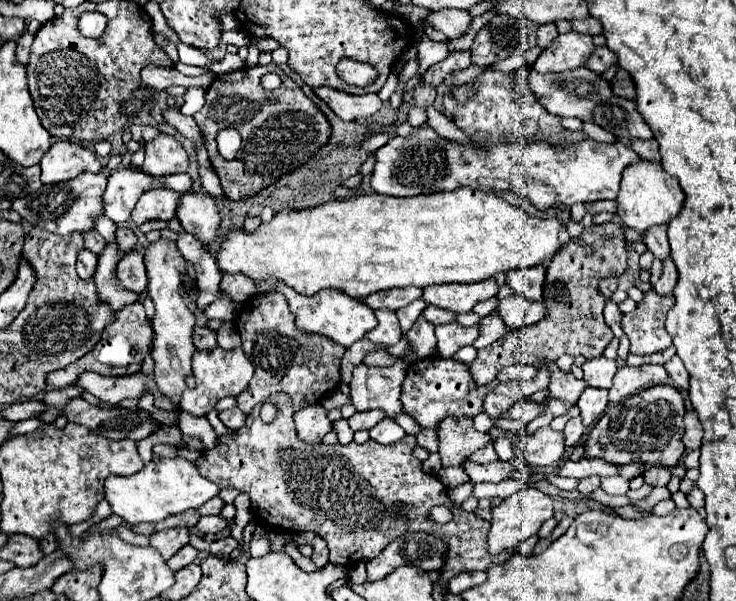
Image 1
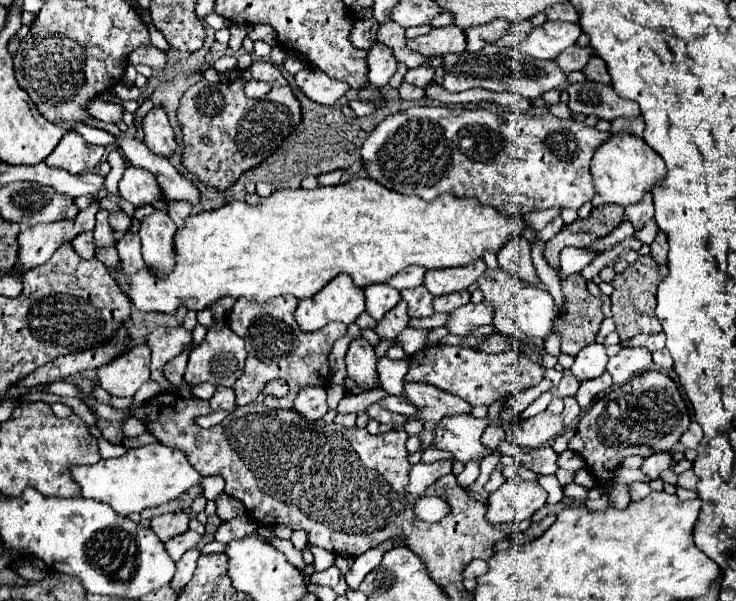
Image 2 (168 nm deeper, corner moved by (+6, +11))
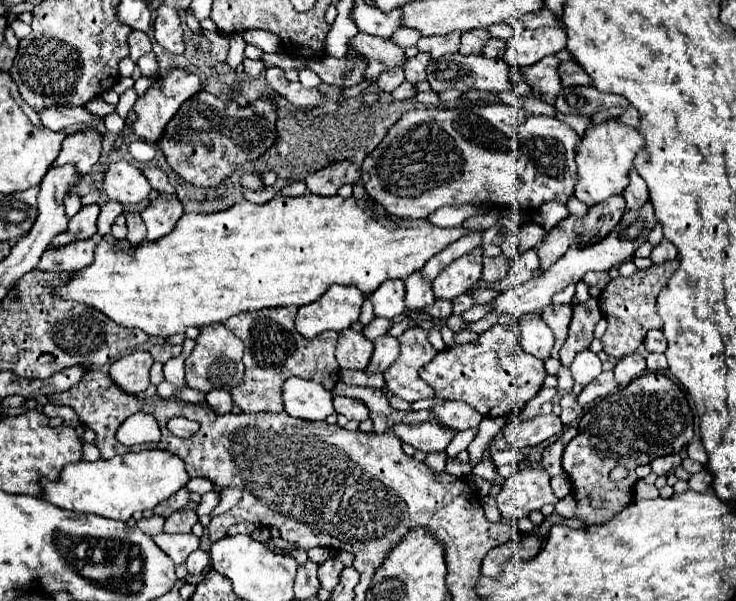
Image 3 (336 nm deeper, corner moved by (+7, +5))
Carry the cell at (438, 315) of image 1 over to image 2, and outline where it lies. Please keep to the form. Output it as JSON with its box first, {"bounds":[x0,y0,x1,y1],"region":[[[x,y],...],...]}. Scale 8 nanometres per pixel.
{"bounds":[435,290,471,312],"region":[[[467,290],[445,294],[445,296],[437,296],[435,298],[435,312],[453,312],[455,308],[467,304],[469,300],[471,300],[471,294]]]}

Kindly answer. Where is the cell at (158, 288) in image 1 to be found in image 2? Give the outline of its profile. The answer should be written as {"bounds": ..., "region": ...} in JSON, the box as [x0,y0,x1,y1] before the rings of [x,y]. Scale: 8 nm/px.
{"bounds":[139,210,175,276],"region":[[[155,210],[141,220],[139,236],[143,242],[143,260],[157,276],[165,276],[175,266],[175,230],[175,222],[163,210]]]}

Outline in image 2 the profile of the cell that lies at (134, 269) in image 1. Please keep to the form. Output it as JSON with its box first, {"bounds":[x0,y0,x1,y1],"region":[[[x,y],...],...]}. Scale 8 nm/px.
{"bounds":[115,230,143,274],"region":[[[127,230],[125,236],[115,244],[119,252],[119,260],[123,262],[123,272],[133,274],[139,268],[143,268],[143,258],[141,258],[141,244],[139,244],[139,234]]]}

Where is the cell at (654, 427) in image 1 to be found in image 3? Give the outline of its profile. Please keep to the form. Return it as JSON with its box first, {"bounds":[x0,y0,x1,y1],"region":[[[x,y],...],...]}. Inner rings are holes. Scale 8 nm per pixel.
{"bounds":[562,372,694,524],"region":[[[652,372],[644,374],[642,378],[636,378],[626,388],[622,388],[616,394],[610,394],[602,398],[598,404],[594,404],[578,422],[578,434],[570,440],[566,446],[566,452],[562,454],[562,466],[572,482],[574,498],[578,500],[576,518],[584,520],[586,524],[598,524],[610,520],[614,514],[618,514],[624,506],[634,502],[634,482],[636,482],[636,468],[640,464],[650,464],[658,456],[680,452],[684,446],[688,446],[694,438],[694,416],[690,410],[690,404],[680,390],[676,382],[672,382],[668,376]],[[616,466],[624,466],[628,470],[628,476],[620,482],[610,480],[610,472]]]}

